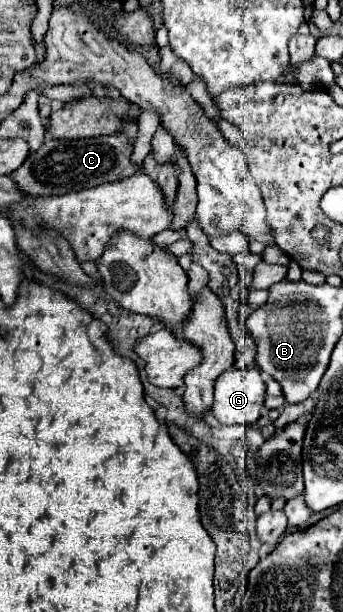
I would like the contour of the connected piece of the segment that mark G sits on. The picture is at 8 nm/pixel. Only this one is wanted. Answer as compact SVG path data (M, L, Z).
M256 367L228 369L216 379L212 413L222 425L248 425L260 417L264 381Z

